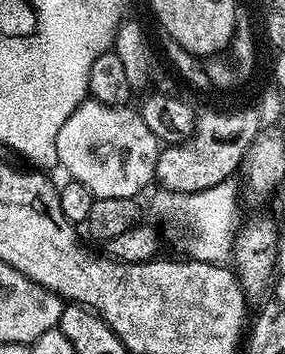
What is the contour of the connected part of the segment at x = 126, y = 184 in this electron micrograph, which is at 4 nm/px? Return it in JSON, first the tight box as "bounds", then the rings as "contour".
{"bounds":[57,100,162,198],"contour":[[[85,100],[58,128],[57,163],[74,182],[86,184],[93,198],[122,196],[136,198],[156,177],[156,161],[162,149],[154,132],[146,128],[139,109],[131,105],[103,106],[101,102]]]}

